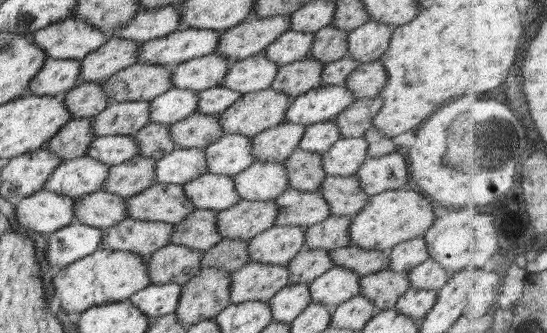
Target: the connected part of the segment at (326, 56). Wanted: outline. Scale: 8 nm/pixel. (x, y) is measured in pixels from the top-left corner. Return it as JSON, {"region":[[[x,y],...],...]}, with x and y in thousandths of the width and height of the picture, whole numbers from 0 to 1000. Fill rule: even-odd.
{"region":[[[601,75],[572,102],[574,132],[561,174],[596,192],[618,183],[634,165],[640,96]]]}

